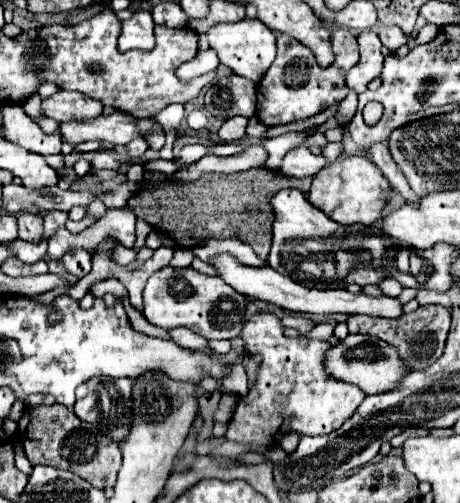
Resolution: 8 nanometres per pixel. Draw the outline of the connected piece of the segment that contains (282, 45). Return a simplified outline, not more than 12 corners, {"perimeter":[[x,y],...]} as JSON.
{"perimeter":[[354,32],[332,34],[322,68],[298,40],[278,56],[258,84],[266,126],[306,120],[348,94],[358,64]]}

